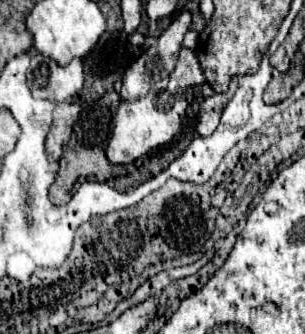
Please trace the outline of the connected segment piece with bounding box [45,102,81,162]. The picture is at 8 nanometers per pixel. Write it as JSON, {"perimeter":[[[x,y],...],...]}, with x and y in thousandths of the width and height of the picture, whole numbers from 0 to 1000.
{"perimeter":[[[187,311],[180,335],[174,335],[174,371],[161,383],[154,401],[154,425],[148,425],[148,449],[167,485],[187,485],[207,461],[207,449],[220,443],[220,425],[239,401],[239,365],[259,353],[259,311]]]}

